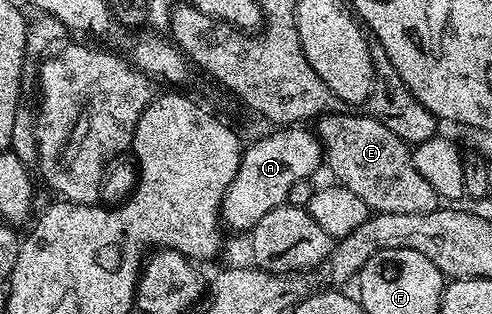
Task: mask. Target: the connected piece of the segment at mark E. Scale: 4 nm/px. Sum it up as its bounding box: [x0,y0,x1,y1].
[314,113,442,214]

